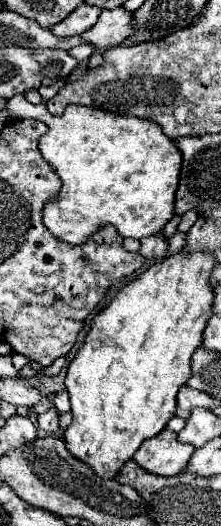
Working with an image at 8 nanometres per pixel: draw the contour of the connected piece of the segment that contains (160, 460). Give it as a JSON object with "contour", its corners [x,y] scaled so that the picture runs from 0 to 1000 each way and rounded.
{"contour":[[[733,817],[715,829],[643,840],[606,863],[606,878],[679,901],[787,905],[842,890],[878,856],[887,852],[869,844],[805,840],[787,821]]]}

